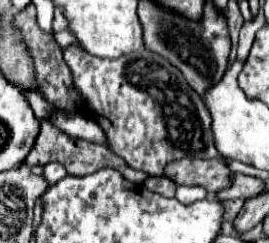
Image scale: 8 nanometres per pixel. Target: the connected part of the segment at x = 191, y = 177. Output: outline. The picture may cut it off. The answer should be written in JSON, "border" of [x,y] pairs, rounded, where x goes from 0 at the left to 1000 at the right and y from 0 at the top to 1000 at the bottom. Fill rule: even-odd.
{"border":[[[747,650],[747,658],[665,658],[621,675],[613,724],[651,757],[747,765],[784,798],[807,798],[859,765],[866,716],[859,700],[807,650]]]}

